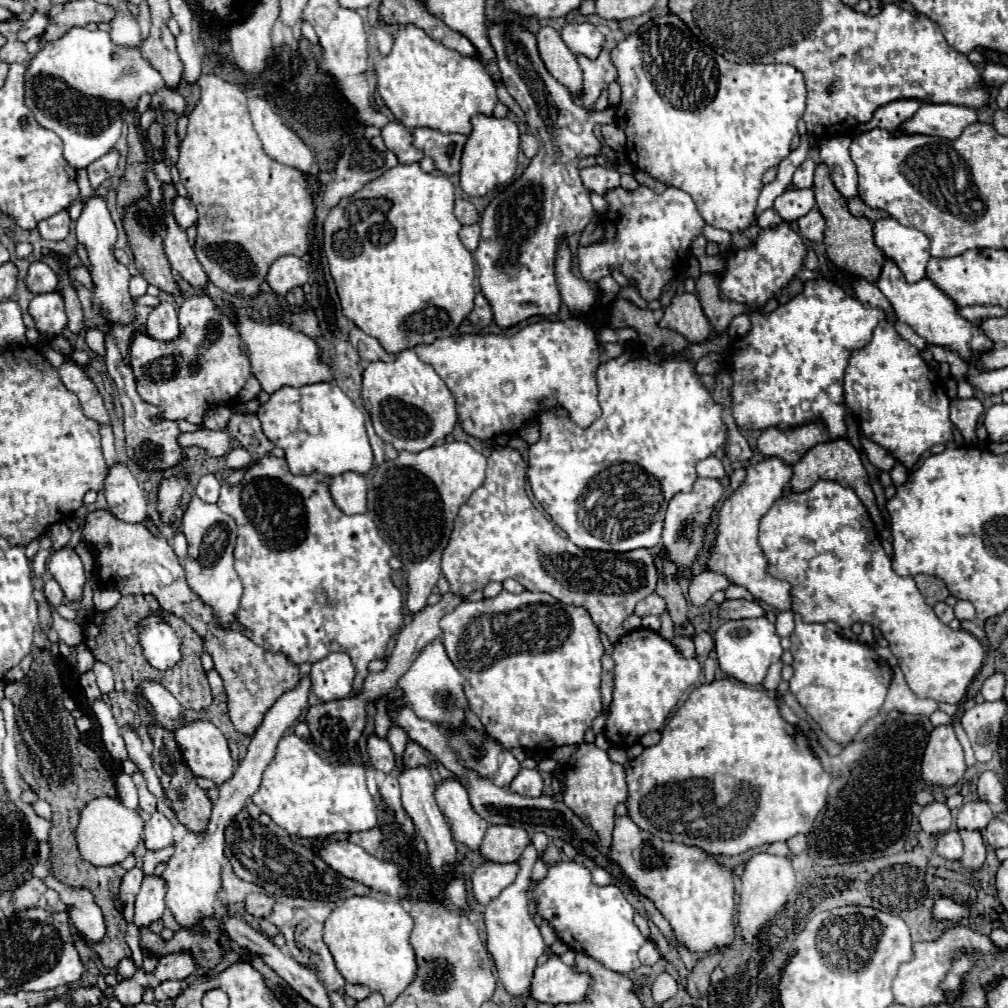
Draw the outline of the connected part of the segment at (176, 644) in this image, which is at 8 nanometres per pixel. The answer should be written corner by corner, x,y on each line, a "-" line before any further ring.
150,612
138,624
144,658
158,670
168,670
180,660
180,636
160,614

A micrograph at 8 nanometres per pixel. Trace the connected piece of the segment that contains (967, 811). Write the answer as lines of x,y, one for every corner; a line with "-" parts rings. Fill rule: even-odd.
972,800
966,802
956,816
958,828
968,828
968,830
982,830
988,826
988,822
996,816
992,806
984,800

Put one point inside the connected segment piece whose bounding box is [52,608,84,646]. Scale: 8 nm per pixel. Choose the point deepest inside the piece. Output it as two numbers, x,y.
69,631

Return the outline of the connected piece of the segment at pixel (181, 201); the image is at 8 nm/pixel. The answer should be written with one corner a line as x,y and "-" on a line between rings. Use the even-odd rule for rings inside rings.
176,196
172,202
172,214
176,218
176,224
182,230
188,230
198,220
198,214
196,214
196,208
192,206
192,202
188,198
180,198
180,196

